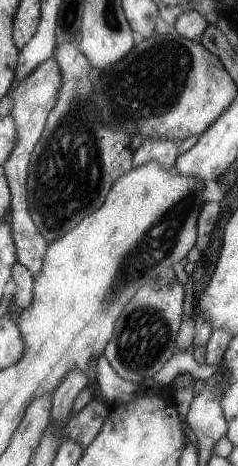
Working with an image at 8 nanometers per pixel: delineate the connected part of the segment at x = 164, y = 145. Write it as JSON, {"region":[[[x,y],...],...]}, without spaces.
{"region":[[[146,139],[136,151],[134,164],[135,167],[143,167],[151,161],[159,161],[163,167],[175,169],[181,155],[176,142],[165,141],[165,139]]]}

